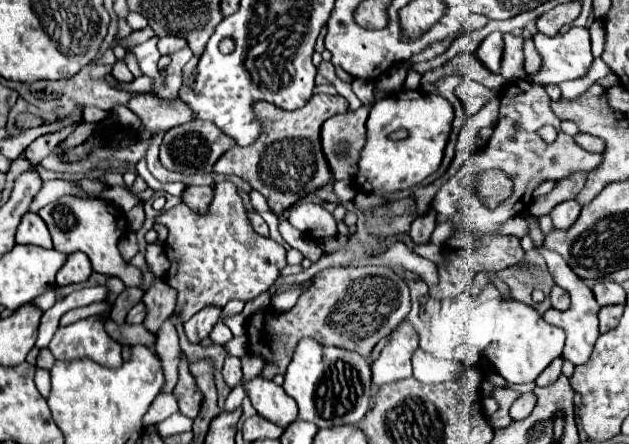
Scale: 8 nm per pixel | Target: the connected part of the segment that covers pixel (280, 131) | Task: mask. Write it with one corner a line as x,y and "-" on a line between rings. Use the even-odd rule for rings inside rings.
316,94
306,102
306,106
294,112
280,112
268,104
256,104
254,110
262,118
264,134
250,148
230,148
230,152
214,164
214,172
240,176
268,200
274,214
282,214
306,194
312,194
316,188
332,180
320,148
320,126
330,116
344,114
348,110
348,102
342,96

